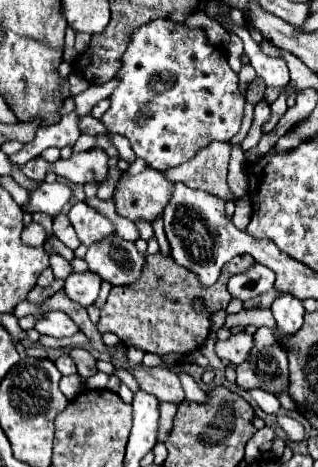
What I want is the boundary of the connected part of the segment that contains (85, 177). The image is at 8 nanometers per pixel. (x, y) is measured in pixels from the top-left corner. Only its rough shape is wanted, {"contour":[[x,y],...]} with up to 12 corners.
{"contour":[[101,148],[57,160],[53,172],[71,184],[103,184],[108,155]]}

